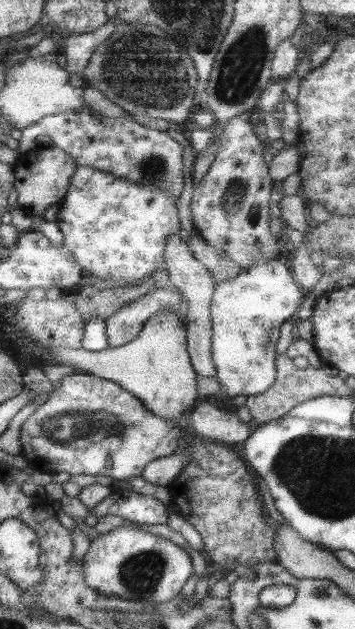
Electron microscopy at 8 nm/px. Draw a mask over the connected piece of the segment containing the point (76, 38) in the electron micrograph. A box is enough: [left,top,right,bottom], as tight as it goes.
[64,20,117,75]

